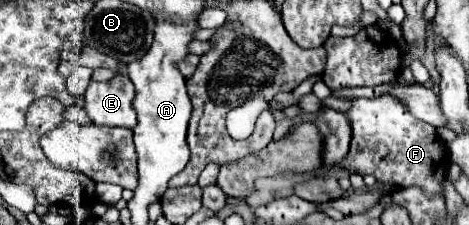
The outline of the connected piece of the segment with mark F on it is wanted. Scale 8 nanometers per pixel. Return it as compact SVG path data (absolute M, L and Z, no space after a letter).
M382 95L374 99L354 99L352 107L346 111L346 117L352 127L352 143L346 159L342 161L342 167L348 167L360 175L374 175L380 183L390 183L400 187L420 185L426 193L442 193L442 179L446 177L448 157L446 157L446 149L442 151L442 141L436 135L436 127L418 121L416 117L410 117L406 107L390 95Z

